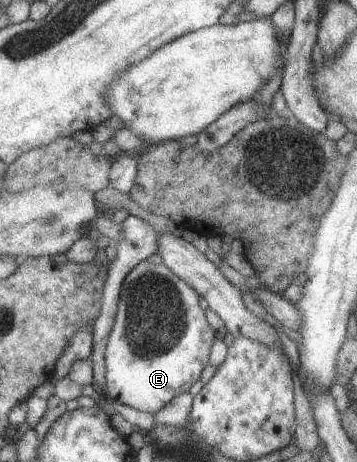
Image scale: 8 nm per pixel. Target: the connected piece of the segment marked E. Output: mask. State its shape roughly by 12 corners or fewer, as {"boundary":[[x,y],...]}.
{"boundary":[[143,260],[124,281],[107,397],[160,412],[211,363],[199,292]]}

